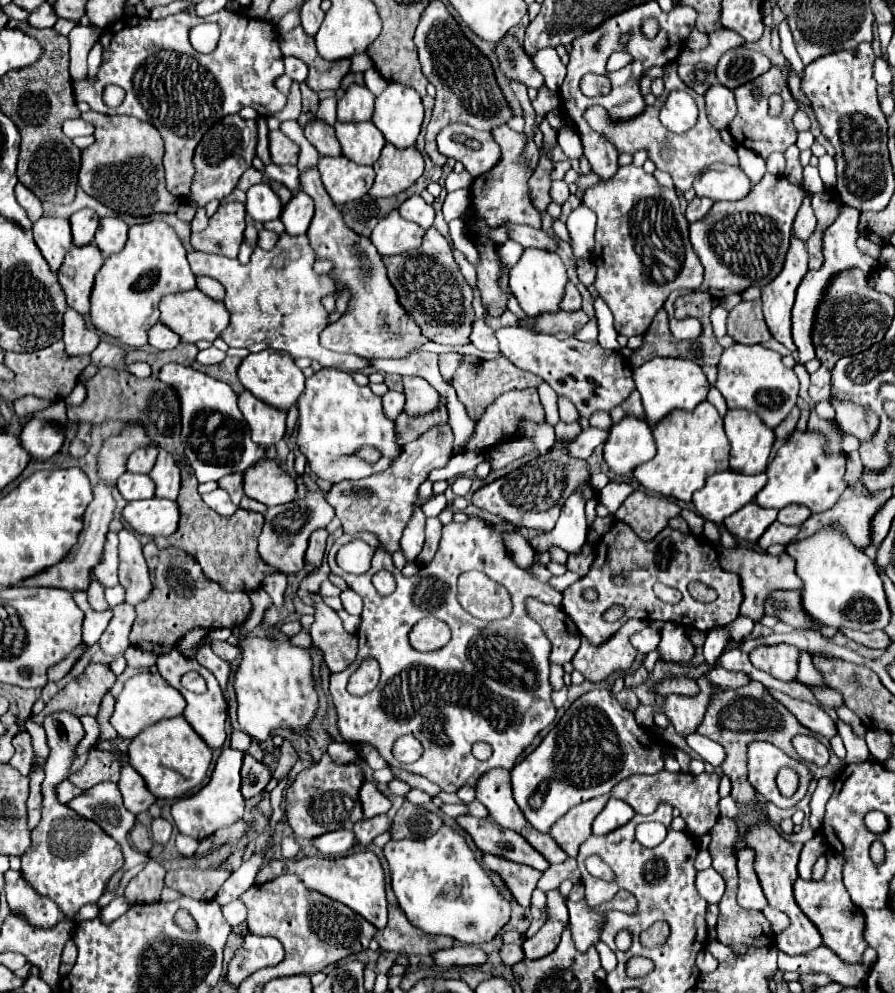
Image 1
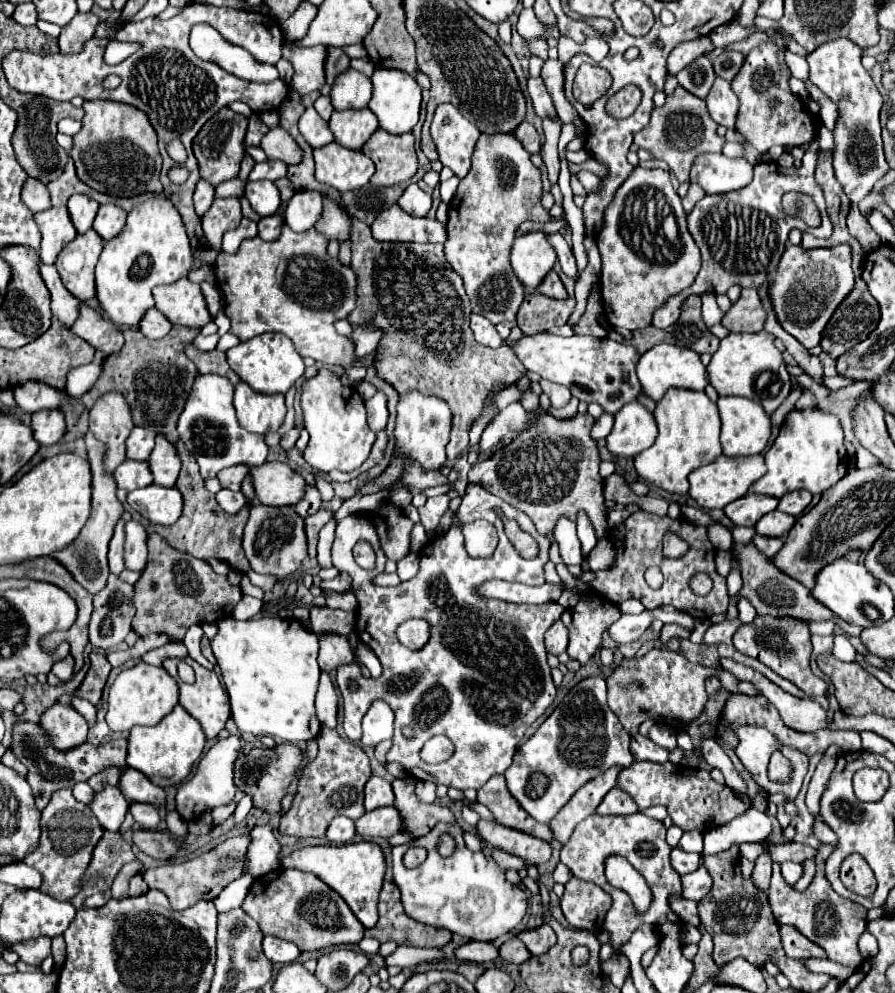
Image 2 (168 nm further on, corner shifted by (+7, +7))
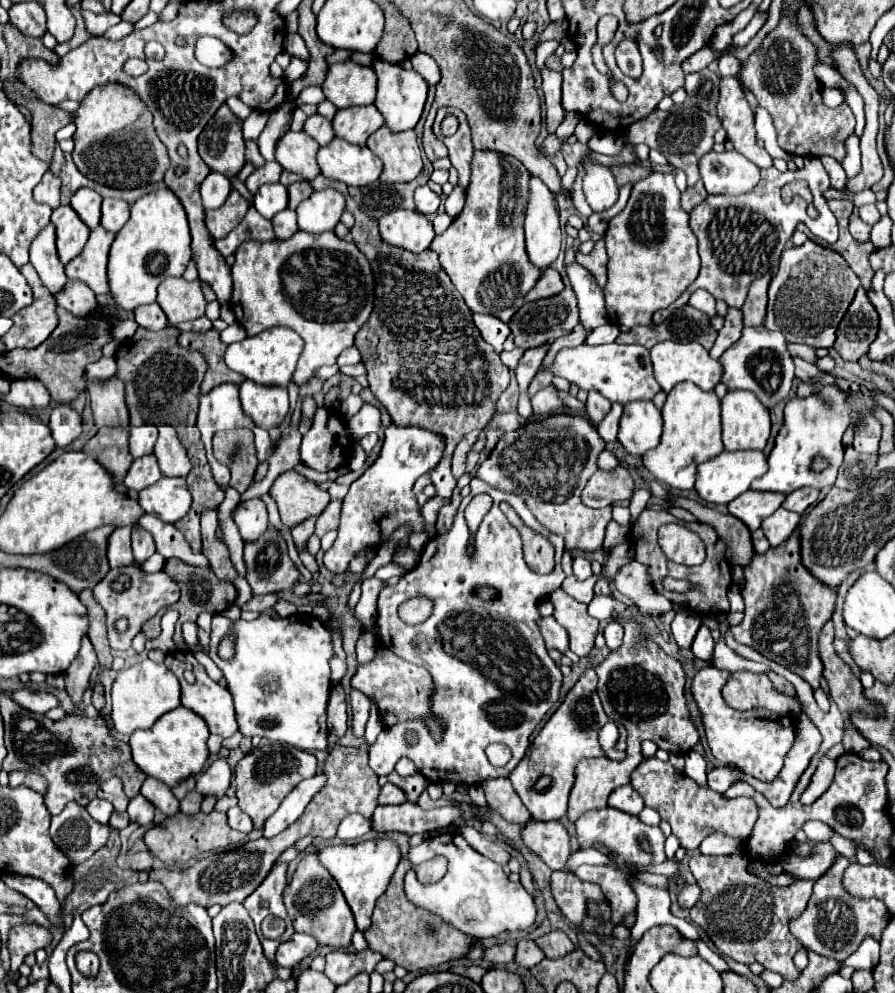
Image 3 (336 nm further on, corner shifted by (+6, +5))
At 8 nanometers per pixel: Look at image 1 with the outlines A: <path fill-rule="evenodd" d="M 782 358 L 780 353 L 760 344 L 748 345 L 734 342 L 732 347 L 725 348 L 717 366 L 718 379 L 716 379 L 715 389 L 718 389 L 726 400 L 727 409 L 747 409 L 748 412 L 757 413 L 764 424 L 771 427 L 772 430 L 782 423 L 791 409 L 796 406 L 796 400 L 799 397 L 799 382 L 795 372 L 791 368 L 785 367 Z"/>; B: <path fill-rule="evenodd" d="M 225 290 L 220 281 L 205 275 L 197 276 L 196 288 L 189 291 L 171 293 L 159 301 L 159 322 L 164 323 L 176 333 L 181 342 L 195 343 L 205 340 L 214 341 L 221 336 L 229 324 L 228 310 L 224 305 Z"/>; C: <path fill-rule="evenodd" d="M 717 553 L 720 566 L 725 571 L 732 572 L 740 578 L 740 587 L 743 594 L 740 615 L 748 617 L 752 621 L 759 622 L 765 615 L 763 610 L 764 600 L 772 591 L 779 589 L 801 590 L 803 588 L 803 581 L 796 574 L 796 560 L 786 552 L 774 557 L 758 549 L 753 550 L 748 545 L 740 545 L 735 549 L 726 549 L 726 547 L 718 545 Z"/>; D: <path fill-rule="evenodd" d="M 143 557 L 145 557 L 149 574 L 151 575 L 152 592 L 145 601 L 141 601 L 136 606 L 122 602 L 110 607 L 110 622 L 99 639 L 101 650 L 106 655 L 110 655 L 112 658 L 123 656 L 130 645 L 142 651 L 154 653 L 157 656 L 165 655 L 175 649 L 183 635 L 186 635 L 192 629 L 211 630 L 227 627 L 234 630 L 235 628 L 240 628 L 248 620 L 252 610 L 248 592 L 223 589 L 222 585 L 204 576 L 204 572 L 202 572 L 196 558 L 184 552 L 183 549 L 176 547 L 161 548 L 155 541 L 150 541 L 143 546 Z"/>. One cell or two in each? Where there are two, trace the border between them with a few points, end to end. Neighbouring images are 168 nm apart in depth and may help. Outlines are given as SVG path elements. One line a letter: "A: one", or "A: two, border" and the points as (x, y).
A: one
B: two, border (196, 288), (199, 288), (211, 298), (222, 302)
C: one
D: two, border (135, 606), (136, 615), (128, 634), (128, 641), (131, 644)

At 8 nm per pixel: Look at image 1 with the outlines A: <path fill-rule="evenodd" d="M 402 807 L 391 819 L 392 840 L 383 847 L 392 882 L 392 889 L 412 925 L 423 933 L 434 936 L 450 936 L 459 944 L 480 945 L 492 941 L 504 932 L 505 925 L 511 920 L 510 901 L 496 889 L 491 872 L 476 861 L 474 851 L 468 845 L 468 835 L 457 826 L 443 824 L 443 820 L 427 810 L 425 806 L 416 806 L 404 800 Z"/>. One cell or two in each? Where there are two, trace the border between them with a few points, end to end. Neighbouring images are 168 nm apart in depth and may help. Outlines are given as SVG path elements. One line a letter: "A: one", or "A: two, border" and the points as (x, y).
A: two, border (443, 824), (429, 836), (422, 839), (403, 838), (392, 840)

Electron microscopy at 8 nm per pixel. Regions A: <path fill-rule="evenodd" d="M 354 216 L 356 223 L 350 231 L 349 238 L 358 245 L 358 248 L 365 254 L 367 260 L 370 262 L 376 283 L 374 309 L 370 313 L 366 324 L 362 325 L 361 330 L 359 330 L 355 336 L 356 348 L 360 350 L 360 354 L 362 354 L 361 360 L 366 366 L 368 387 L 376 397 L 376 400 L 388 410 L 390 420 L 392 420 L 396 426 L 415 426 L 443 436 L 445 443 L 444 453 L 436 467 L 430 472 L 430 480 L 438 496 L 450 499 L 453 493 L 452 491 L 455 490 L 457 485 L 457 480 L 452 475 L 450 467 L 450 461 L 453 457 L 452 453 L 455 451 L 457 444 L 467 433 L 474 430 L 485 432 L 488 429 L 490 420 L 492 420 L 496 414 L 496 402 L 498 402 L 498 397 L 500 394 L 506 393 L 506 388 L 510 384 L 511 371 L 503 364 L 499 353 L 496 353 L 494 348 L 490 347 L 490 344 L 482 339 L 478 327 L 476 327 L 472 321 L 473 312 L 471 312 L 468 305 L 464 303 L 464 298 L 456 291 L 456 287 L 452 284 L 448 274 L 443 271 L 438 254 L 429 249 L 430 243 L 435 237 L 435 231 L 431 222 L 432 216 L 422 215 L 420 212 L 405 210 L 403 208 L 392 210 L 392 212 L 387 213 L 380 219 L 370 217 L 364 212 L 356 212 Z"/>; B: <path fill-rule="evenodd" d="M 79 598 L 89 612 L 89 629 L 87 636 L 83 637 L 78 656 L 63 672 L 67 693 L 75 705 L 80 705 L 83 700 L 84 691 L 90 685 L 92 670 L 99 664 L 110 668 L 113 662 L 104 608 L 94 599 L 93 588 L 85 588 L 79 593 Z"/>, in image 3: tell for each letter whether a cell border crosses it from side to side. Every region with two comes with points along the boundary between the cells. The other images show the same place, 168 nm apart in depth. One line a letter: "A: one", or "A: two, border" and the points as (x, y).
A: two, border (379, 219), (378, 230), (380, 236), (386, 242), (414, 253), (428, 249)
B: two, border (87, 636), (94, 650), (99, 663)

